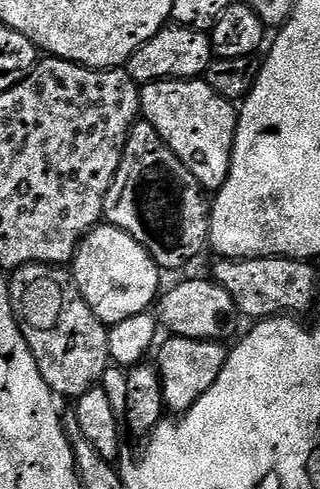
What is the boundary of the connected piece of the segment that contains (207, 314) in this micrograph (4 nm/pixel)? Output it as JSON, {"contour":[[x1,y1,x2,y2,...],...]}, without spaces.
{"contour":[[206,278,182,280,175,288,170,288,167,292,165,289,156,304,156,319,163,329,171,328,169,331,176,336,226,342,238,328,240,313,236,302,232,302,232,294,215,284,213,279]]}

